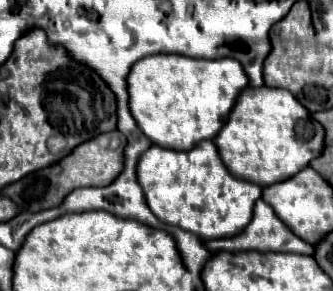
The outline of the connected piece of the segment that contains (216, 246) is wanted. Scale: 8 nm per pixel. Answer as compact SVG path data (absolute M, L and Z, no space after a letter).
M259 200L255 204L255 214L245 230L231 238L219 238L207 242L207 250L219 252L241 252L241 250L257 250L257 252L293 252L293 254L313 254L313 246L295 236L273 212L269 204Z

